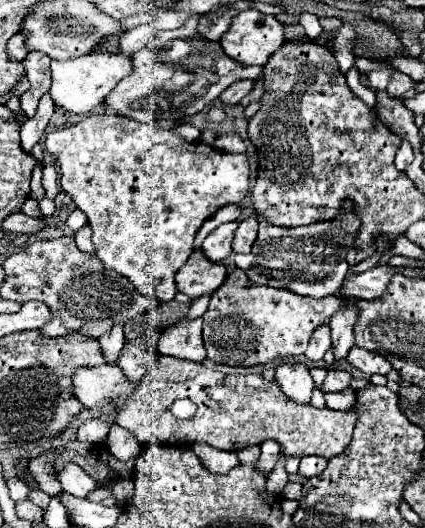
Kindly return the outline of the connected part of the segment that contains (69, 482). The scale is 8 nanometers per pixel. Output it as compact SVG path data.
M73 462L61 466L61 472L57 472L57 480L61 482L61 488L65 492L81 498L85 498L93 488L97 488L97 482Z

